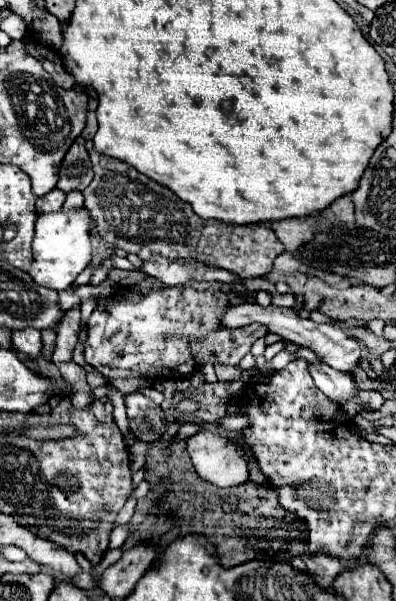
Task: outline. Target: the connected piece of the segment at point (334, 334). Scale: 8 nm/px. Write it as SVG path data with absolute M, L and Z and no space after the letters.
M241 304L241 306L229 306L227 312L223 314L223 324L227 328L239 328L239 326L247 326L247 324L253 324L253 322L269 326L269 332L279 334L283 340L287 340L291 344L297 344L297 346L303 346L303 348L311 348L319 358L323 358L323 362L327 366L331 366L331 368L335 368L339 372L353 374L357 362L361 360L361 348L359 348L357 340L349 338L343 328L337 328L331 322L315 324L313 320L301 318L291 308L275 308L275 306L263 308L259 304Z

